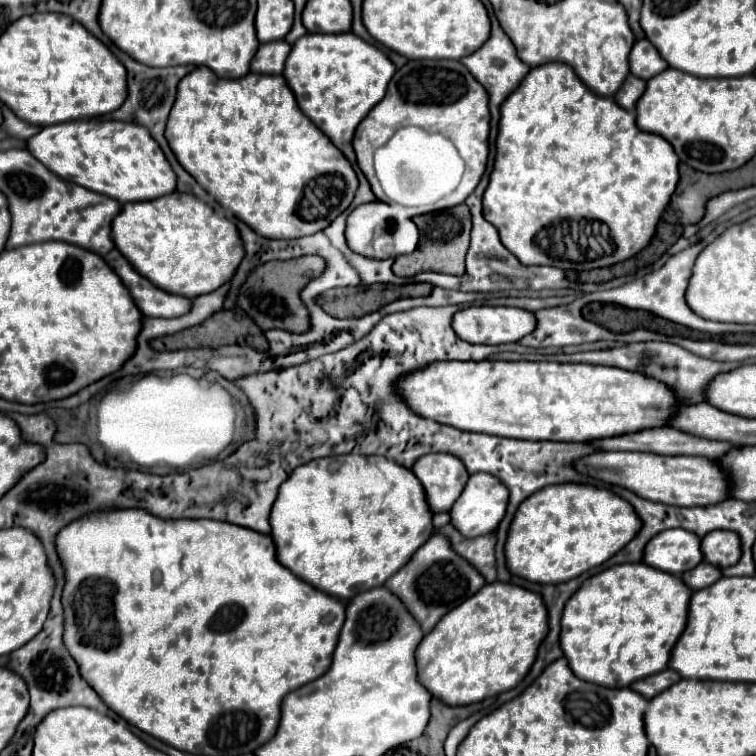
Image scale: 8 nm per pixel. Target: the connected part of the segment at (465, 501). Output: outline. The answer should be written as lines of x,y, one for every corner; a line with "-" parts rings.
474,473
470,475
462,495
456,499
456,503
450,509
452,515
452,525
464,535
464,537
480,537
486,533
496,531
498,523
502,521
508,505
508,487
504,483
490,475
490,473

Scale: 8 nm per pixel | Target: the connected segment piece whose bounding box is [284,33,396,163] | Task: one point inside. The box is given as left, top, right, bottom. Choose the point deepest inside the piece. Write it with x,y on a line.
338,78

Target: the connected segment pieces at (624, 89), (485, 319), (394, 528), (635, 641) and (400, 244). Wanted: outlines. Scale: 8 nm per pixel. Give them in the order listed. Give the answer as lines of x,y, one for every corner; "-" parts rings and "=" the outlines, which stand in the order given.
628,75
626,81
622,83
620,91
614,95
614,99
616,99
616,103
620,103
620,107
624,107
628,111
634,111
638,99
644,93
644,89
646,89
646,81
638,79
634,75
=
468,307
454,315
454,331
460,339
468,343
484,343
484,345
500,345
500,343
516,343
524,335
530,335
536,329
536,317
532,311
518,307
=
356,453
322,457
296,467
278,491
270,523
278,547
278,561
302,581
340,599
350,599
362,591
384,585
434,531
432,511
416,475
388,457
=
622,563
614,565
590,579
586,579
576,595
568,599
562,613
560,645
572,671
578,679
600,683
602,687
630,687
648,675
660,673
668,667
670,653
682,635
688,619
688,603
692,591
684,587
684,581
672,573
664,573
646,563
=
372,201
372,203
364,203
364,205
356,207
350,213
346,239
348,239
348,245
360,255
376,257
376,259
388,259
388,257
408,255
416,249
418,227
398,207
382,203
382,201

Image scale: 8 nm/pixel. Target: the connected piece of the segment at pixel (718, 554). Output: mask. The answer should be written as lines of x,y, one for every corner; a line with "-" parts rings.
710,531
702,539
702,553
704,561
712,563
714,567
726,569
740,561
740,537
734,531

